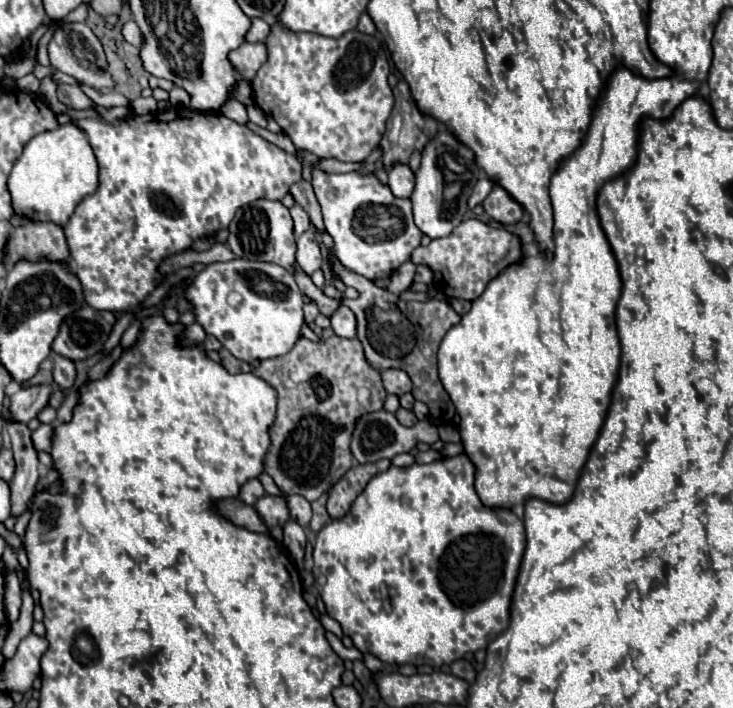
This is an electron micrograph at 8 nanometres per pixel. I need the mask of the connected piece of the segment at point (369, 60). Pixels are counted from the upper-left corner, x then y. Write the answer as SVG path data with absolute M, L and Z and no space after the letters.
M276 22L266 42L268 62L252 80L254 100L264 114L282 126L298 150L342 162L366 160L378 146L394 106L382 40L358 30L334 40L310 32L290 32Z

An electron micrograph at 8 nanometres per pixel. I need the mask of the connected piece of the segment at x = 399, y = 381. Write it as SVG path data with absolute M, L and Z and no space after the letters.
M384 370L382 382L384 382L386 392L394 394L394 396L402 396L402 394L412 390L412 382L410 382L408 374L402 370Z

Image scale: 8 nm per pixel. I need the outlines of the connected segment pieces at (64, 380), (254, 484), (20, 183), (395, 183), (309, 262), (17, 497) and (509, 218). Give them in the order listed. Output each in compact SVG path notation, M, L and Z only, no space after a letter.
M56 352L50 354L50 360L54 362L54 368L52 368L52 374L54 374L54 382L62 388L68 388L74 384L74 376L76 376L76 370L74 370L74 364L72 360L66 360L64 356L58 356Z
M256 478L256 480L248 480L244 486L242 486L242 490L240 490L240 496L238 496L238 500L242 500L242 502L246 502L246 504L254 504L254 500L258 500L258 498L262 498L266 494L266 490L264 490L264 486L262 486L262 482Z
M64 124L56 130L42 132L34 136L22 156L14 162L14 168L8 176L8 192L12 196L14 214L26 216L32 220L46 220L64 226L72 216L74 208L98 188L98 162L96 156L82 134L74 124Z
M394 166L388 174L388 186L396 198L410 198L414 192L414 174L408 166Z
M306 230L298 240L298 250L296 250L296 264L298 268L302 268L308 276L312 272L316 272L322 264L322 252L320 252L320 244L314 236L312 230Z
M6 422L6 428L12 438L12 452L16 460L16 474L10 482L12 492L12 516L18 518L26 512L28 502L34 494L34 488L38 484L38 456L30 440L30 430L26 424Z
M494 186L492 188L492 192L486 196L486 200L482 202L482 206L484 206L484 212L492 218L492 220L496 220L496 222L500 222L500 224L504 224L504 226L512 226L512 224L520 224L526 216L524 216L524 210L520 208L520 204L518 202L514 202L510 196L508 196L508 192L504 190L504 188L500 188L500 186Z

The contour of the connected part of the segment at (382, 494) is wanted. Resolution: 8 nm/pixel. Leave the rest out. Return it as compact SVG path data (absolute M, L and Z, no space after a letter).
M458 454L452 458L440 458L430 464L412 464L408 468L390 466L386 472L380 472L366 484L366 490L358 494L350 512L338 520L330 520L316 538L314 544L314 578L324 576L326 582L318 586L318 592L326 604L326 612L330 618L342 624L342 630L354 646L362 654L372 654L380 658L384 664L414 664L414 666L430 666L440 668L444 664L452 664L468 652L476 652L486 648L494 636L506 630L510 624L510 592L514 592L514 580L518 578L518 564L522 562L522 548L526 548L526 532L522 522L516 518L512 510L502 510L502 518L492 508L486 508L476 490L474 490L474 466L466 454Z

